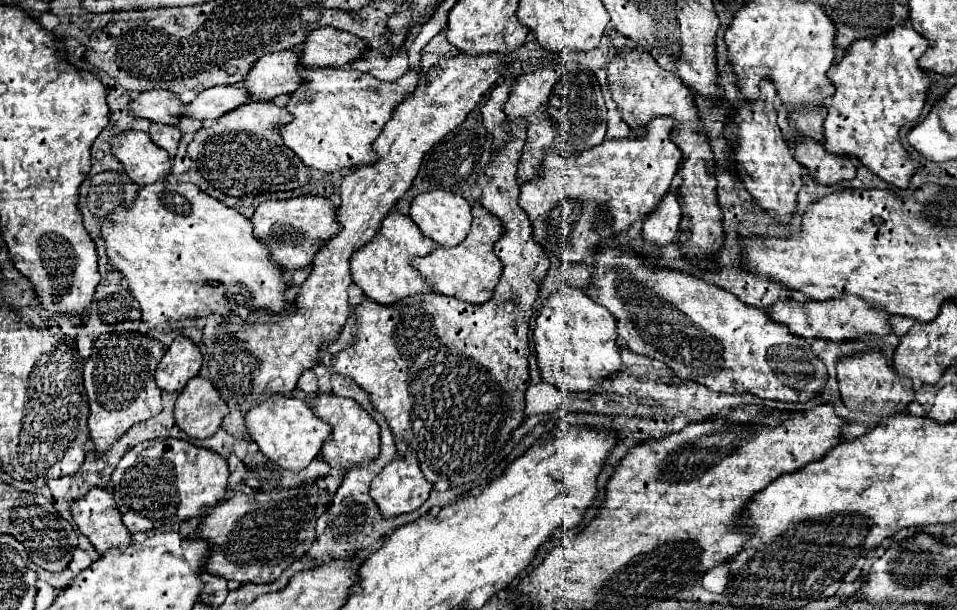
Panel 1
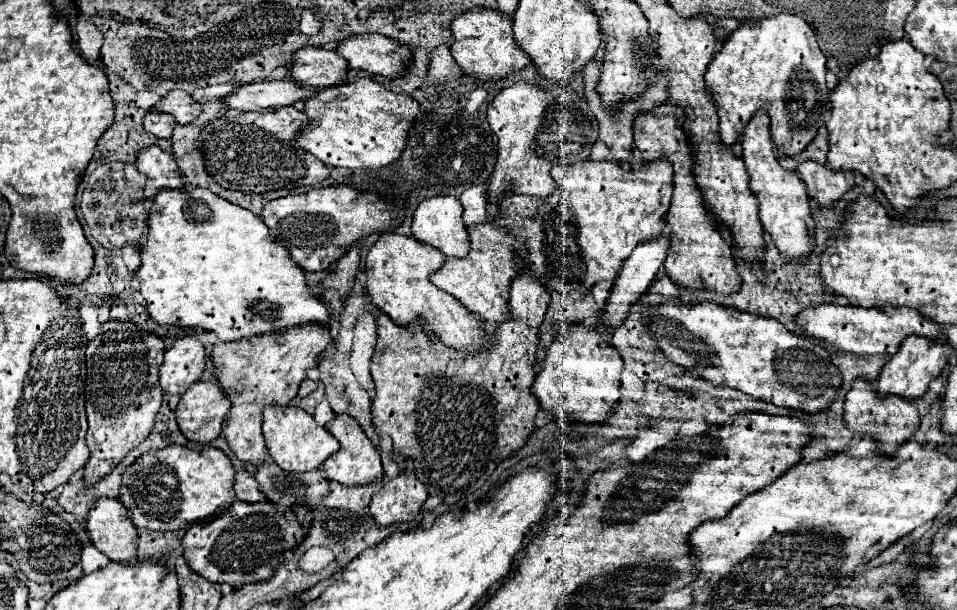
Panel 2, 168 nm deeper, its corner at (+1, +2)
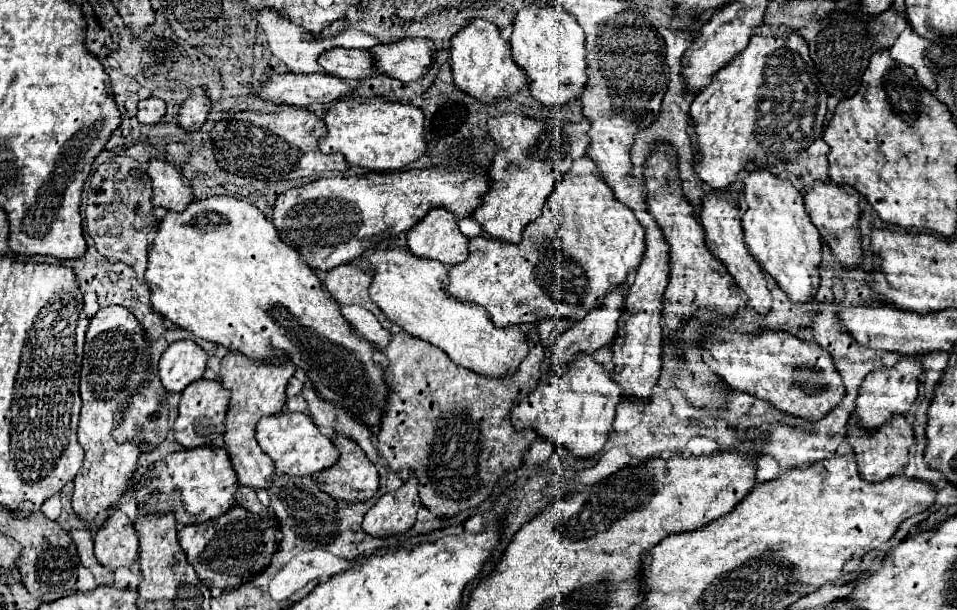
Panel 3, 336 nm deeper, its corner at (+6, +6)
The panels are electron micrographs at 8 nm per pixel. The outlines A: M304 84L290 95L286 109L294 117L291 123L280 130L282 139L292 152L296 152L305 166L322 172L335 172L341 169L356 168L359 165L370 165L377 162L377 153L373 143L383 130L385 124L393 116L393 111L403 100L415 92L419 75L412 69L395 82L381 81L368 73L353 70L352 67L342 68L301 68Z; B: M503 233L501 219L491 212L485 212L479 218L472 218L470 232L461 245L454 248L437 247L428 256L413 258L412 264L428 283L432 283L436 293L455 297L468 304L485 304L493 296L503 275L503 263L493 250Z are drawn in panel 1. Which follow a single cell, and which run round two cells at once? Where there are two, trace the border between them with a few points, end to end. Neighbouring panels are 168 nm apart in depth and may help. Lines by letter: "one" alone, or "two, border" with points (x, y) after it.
A: one
B: one

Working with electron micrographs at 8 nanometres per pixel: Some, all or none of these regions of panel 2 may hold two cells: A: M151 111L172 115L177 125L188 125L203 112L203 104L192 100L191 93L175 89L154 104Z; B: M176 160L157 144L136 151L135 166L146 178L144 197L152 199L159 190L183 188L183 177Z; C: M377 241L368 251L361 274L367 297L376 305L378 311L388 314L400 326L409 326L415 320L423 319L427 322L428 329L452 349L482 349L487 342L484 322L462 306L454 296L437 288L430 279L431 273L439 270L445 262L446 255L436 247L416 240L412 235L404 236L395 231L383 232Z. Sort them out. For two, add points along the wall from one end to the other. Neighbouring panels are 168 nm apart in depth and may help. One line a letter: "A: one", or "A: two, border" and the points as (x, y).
A: one
B: one
C: one

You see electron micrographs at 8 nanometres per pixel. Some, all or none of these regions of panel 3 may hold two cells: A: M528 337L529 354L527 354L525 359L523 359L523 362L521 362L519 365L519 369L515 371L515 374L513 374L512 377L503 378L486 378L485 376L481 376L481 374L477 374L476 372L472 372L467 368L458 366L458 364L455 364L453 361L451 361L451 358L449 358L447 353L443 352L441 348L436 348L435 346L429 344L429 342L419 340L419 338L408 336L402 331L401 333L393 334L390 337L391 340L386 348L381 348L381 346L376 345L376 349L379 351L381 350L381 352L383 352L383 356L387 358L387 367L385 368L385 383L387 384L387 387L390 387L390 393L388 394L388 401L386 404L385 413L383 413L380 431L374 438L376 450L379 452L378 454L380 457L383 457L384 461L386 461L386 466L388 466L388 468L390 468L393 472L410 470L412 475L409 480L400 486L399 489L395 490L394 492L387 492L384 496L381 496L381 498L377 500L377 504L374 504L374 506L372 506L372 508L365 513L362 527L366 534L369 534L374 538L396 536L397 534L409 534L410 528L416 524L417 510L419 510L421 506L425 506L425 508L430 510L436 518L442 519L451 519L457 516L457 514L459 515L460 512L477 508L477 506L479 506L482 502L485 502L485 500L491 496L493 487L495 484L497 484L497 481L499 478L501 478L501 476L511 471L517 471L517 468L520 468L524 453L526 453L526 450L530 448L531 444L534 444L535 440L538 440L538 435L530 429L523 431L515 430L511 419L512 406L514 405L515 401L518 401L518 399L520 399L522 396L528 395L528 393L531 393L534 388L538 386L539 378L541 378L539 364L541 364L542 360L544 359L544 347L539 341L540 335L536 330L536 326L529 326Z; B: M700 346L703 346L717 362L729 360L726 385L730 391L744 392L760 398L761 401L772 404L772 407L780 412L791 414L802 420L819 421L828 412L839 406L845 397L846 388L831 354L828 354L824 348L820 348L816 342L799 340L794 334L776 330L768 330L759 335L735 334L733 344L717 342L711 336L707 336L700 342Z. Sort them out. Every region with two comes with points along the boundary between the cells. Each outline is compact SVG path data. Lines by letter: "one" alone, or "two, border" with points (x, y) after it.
A: two, border (412, 475), (417, 480), (417, 491), (422, 505)
B: one

